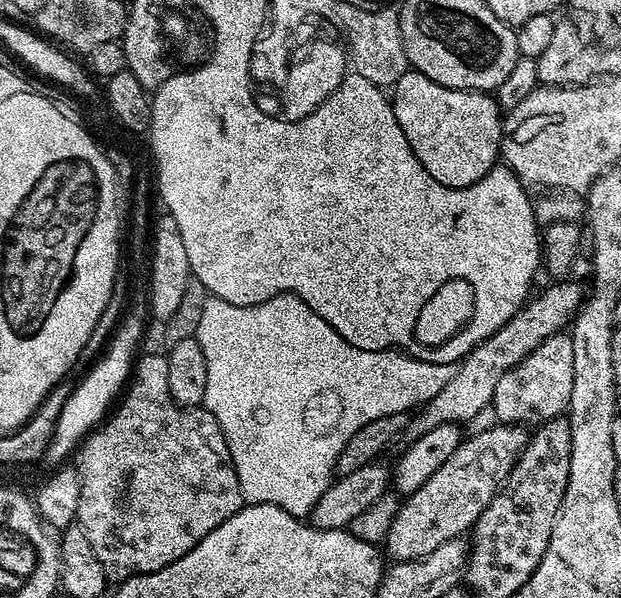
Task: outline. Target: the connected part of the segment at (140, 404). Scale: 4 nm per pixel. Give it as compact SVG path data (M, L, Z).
M141 353L137 357L132 367L130 385L123 391L115 409L84 439L79 447L79 454L80 459L74 463L75 469L80 475L80 499L78 500L76 522L86 532L86 536L94 548L94 556L98 556L98 560L102 560L102 568L112 580L123 580L139 574L158 572L162 568L166 568L166 564L174 564L174 560L178 560L186 552L190 552L190 548L194 548L194 544L198 544L198 540L202 540L210 532L214 532L214 528L218 528L218 524L230 520L230 516L234 516L240 511L240 507L245 505L236 469L230 456L230 448L226 444L226 436L222 436L222 428L218 428L218 420L214 420L214 416L209 410L179 406L173 400L170 396L170 368L168 359L163 353Z

